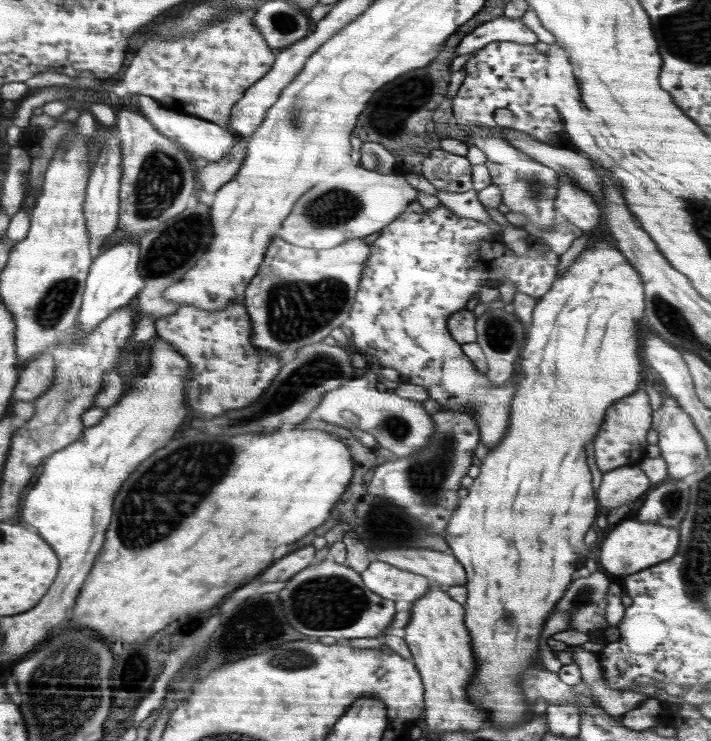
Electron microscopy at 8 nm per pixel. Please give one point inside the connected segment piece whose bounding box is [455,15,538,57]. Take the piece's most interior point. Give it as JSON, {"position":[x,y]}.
{"position":[502,28]}

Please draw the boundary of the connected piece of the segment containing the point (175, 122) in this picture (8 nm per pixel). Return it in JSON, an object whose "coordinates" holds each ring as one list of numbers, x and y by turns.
{"coordinates":[[140,96,138,104,142,106,144,117,150,121,152,127,176,143,190,157,202,157,209,162,217,161,230,154,232,148,241,141,239,136,229,129,220,127,218,124,213,124,208,120,201,120,199,117,184,115,184,113,174,112,172,109,166,110,164,106,160,108,160,104,156,100,148,98,148,96]]}

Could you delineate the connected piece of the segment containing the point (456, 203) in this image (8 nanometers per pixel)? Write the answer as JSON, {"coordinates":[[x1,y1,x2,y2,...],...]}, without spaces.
{"coordinates":[[470,190,464,193,450,193,437,191,441,204,452,211,456,217,473,218,480,222,485,222,490,228,494,228,495,233,502,234,502,228,488,215,485,206,477,199,477,193]]}

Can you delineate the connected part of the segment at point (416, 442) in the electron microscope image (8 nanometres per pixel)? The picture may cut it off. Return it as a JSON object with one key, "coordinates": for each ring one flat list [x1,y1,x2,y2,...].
{"coordinates":[[374,369,374,372,366,372,362,378,348,380,336,390,327,392,310,418,322,420,329,427,365,430,375,436,380,447,392,450,396,456,408,456,427,445,435,424,431,415,424,410,422,402,402,398,394,390,378,391,376,382,379,376,379,370]]}

